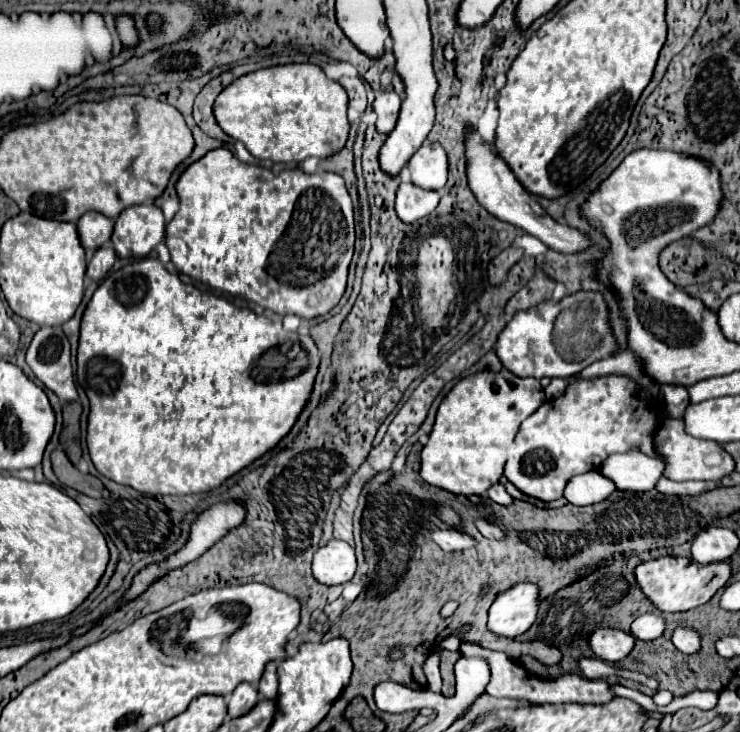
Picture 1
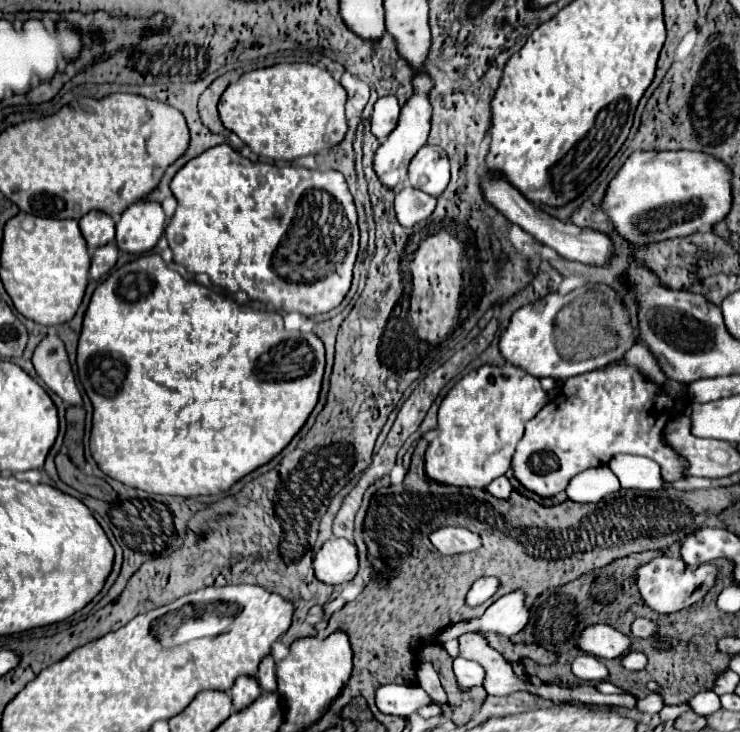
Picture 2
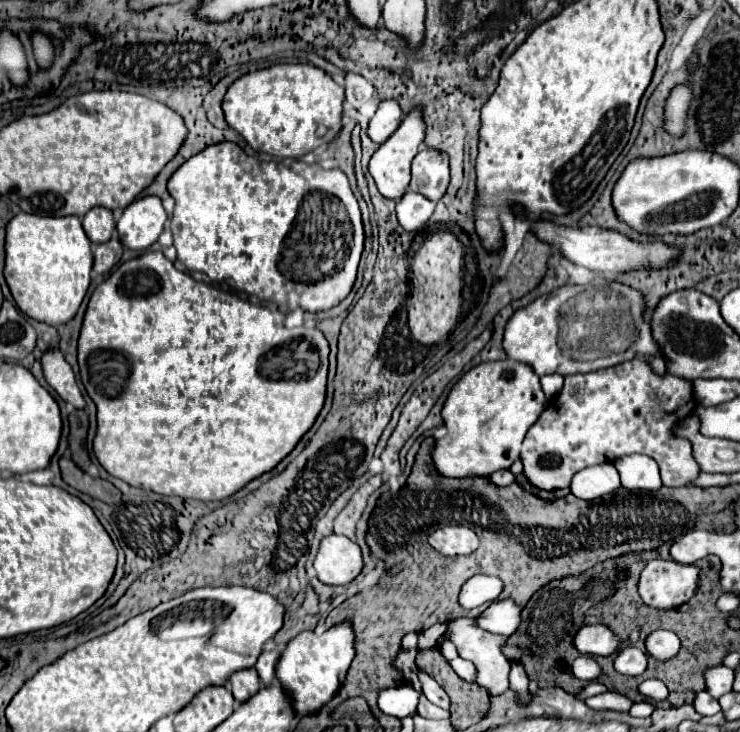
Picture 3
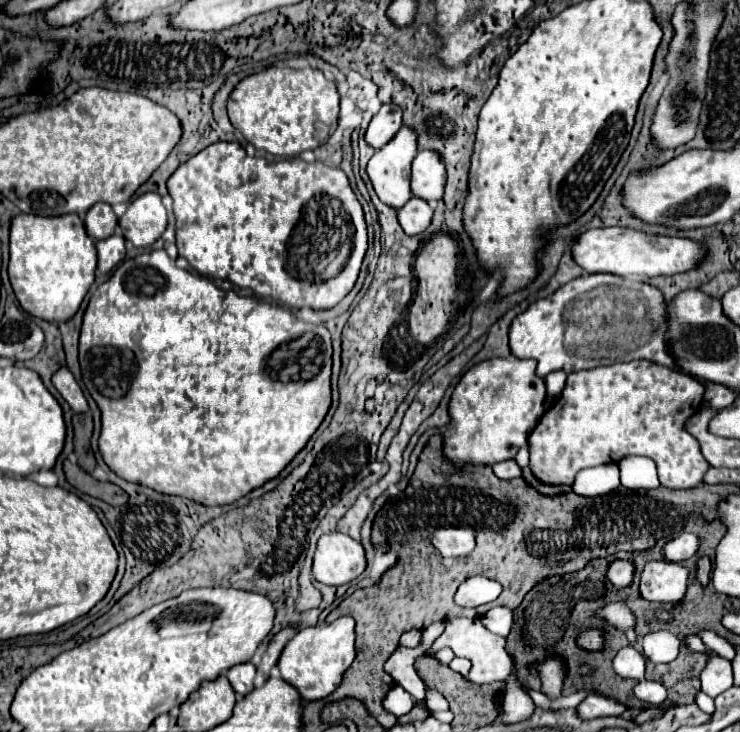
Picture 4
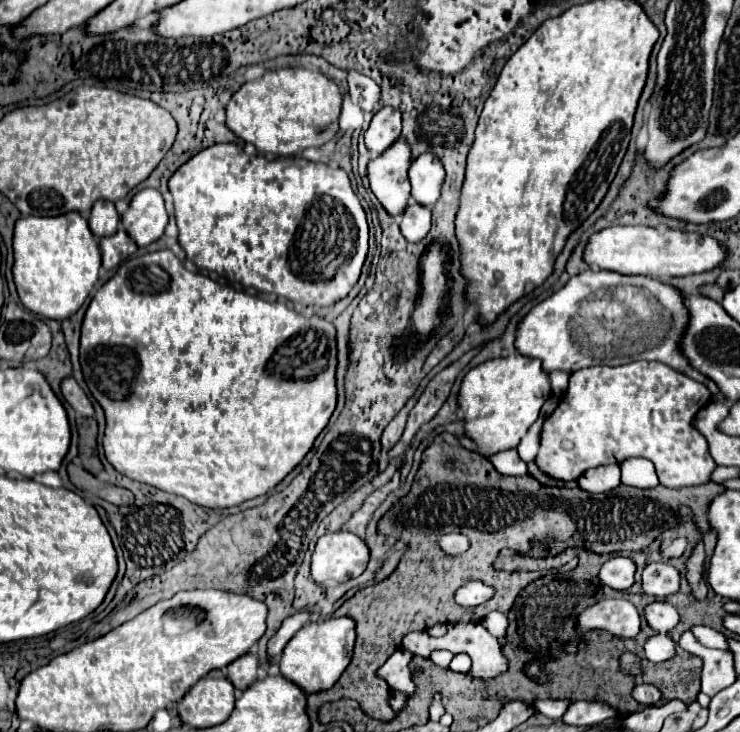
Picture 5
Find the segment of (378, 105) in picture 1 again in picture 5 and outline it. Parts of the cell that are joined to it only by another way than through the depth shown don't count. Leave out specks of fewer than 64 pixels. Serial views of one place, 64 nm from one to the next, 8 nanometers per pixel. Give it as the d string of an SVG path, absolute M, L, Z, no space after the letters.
M386 106L380 112L374 114L370 128L364 132L364 142L366 148L372 152L372 156L380 156L382 152L386 152L398 138L402 132L402 120L400 120L400 112Z

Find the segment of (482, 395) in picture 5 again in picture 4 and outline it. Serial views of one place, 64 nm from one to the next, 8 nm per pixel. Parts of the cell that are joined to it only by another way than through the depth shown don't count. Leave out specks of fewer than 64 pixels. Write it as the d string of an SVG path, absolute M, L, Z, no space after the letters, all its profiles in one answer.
M516 356L508 358L490 358L472 366L454 388L450 400L450 418L452 432L444 442L444 452L452 464L496 464L506 458L514 458L520 446L528 440L530 432L542 418L542 404L546 400L546 382L536 374L536 360L520 360Z

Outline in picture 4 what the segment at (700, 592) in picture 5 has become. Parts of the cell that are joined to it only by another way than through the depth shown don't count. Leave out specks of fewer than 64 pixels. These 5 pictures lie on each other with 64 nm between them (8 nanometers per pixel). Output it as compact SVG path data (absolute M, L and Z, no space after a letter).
M704 556L697 561L696 566L696 580L702 584L702 586L706 586L710 582L710 574L711 574L711 560Z

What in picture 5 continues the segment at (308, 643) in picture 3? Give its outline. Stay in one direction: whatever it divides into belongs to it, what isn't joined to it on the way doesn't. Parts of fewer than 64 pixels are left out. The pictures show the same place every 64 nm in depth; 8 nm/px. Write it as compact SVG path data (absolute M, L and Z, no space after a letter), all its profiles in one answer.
M328 618L302 626L280 656L280 672L294 684L298 684L304 692L318 692L324 688L332 688L332 684L340 678L340 672L350 662L350 654L356 640L356 622L352 618Z

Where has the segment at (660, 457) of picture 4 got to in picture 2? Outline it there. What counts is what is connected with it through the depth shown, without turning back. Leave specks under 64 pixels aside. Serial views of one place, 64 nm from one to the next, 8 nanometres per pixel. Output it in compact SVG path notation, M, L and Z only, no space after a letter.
M630 364L572 376L564 380L560 394L536 418L528 420L524 438L512 458L514 476L528 490L554 496L566 490L570 478L586 468L608 464L616 454L640 454L660 464L662 478L668 484L682 480L686 478L688 460L662 438L674 408L676 398Z

